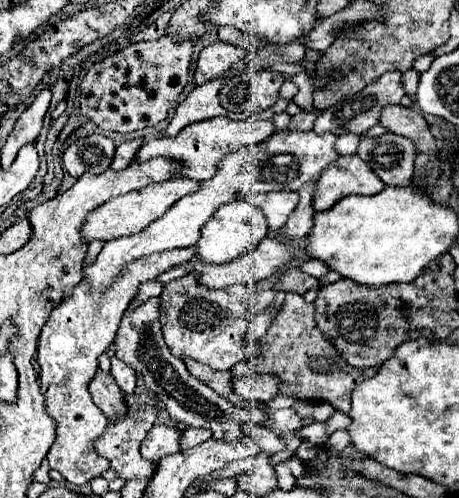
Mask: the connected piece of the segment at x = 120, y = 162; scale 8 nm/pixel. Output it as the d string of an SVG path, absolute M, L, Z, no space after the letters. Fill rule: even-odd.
M141 137L117 145L117 149L115 149L115 159L113 159L111 167L113 167L113 169L125 169L125 167L133 161L133 157L135 157L135 153L139 151L141 145L143 145L143 139L141 139Z

